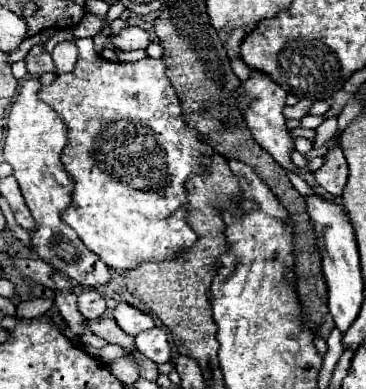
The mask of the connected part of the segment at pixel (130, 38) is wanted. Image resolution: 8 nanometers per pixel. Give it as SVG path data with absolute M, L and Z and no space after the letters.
M128 26L124 30L120 30L118 34L110 34L110 42L114 46L114 50L138 50L138 48L146 48L150 44L150 36L146 30L138 28L138 26Z

